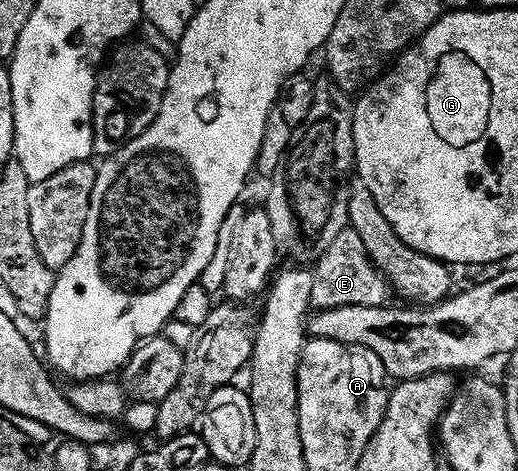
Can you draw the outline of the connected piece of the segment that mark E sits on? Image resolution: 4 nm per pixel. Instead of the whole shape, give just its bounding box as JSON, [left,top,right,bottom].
[311,227,389,311]

